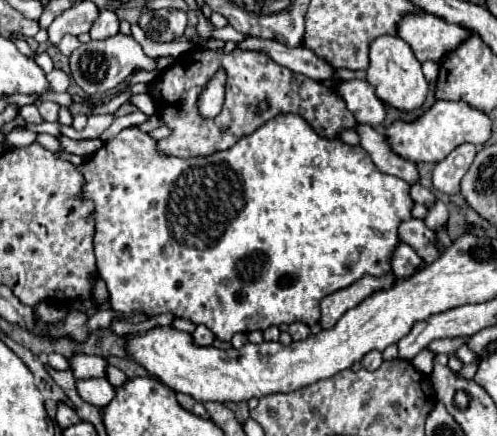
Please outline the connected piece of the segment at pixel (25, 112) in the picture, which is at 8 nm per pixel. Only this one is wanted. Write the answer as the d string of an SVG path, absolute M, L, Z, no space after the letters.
M34 104L22 106L22 108L20 108L20 116L22 116L26 122L34 122L34 124L40 124L40 122L42 122L42 116L38 114L38 108L36 108Z

